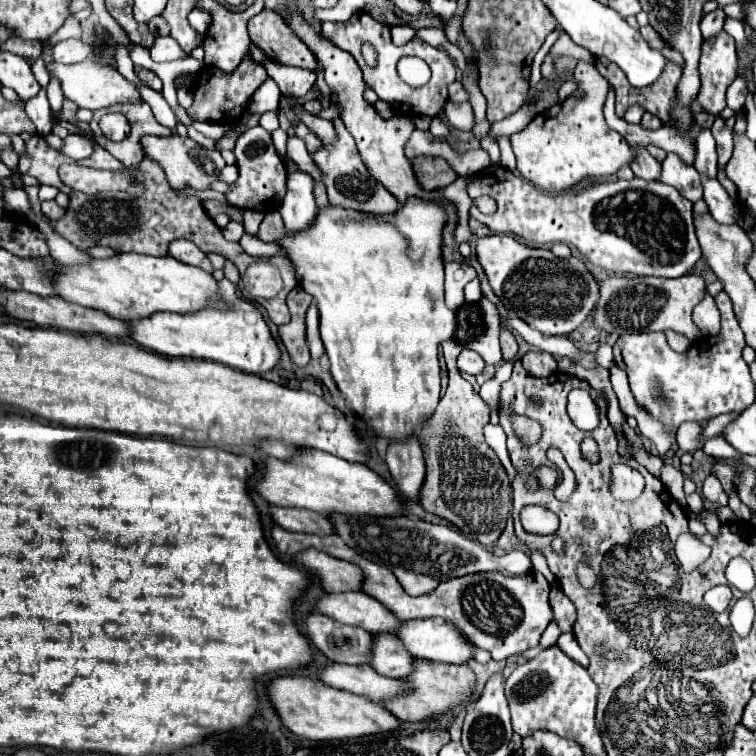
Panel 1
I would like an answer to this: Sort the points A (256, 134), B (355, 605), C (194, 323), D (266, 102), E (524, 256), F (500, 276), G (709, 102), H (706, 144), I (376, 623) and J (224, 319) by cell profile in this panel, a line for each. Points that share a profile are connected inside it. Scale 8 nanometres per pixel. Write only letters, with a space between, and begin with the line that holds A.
A
B I
C J
D
E F
G
H

